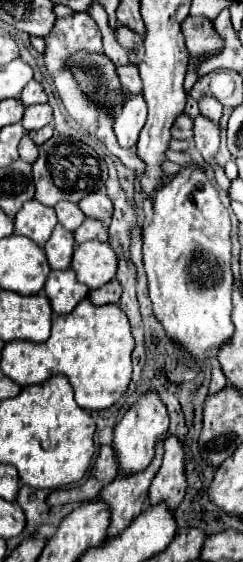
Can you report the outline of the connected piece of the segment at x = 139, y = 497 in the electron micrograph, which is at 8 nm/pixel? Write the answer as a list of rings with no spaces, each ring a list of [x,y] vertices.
[[[162,443],[156,447],[156,457],[144,473],[132,477],[118,475],[100,493],[100,501],[110,507],[110,527],[106,539],[118,537],[142,511],[148,509],[148,487],[162,463]]]

